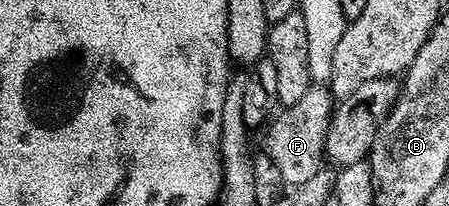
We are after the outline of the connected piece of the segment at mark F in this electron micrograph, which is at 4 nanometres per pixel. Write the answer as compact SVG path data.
M312 85L308 89L308 93L304 93L304 97L300 97L300 101L296 101L296 105L279 110L279 115L273 116L272 122L269 124L270 136L266 139L265 154L269 155L270 160L276 165L276 169L280 169L282 174L282 183L293 185L302 183L312 177L318 171L324 161L324 152L326 150L326 138L328 137L328 129L330 128L330 116L332 114L332 96L325 86L318 87Z

